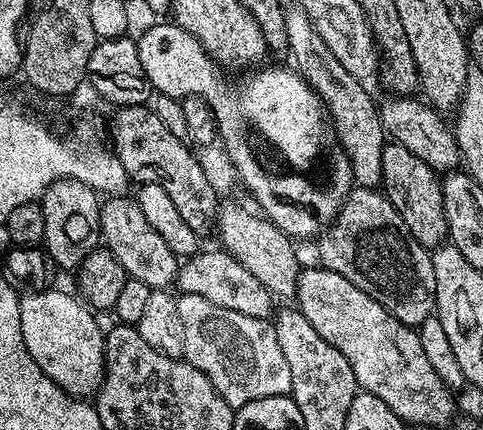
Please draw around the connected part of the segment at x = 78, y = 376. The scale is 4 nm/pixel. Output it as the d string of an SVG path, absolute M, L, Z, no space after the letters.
M47 287L41 291L30 291L20 300L20 331L24 335L24 347L28 347L28 355L32 355L32 359L36 359L36 367L40 367L40 371L44 371L44 375L48 375L48 379L52 379L52 383L60 386L65 393L69 393L71 397L79 399L90 399L98 392L98 388L102 386L102 380L106 378L106 338L104 336L103 326L98 326L98 321L93 312L77 296L74 297L70 293L61 293L55 287Z

